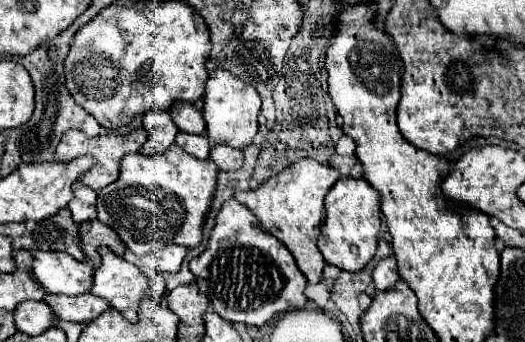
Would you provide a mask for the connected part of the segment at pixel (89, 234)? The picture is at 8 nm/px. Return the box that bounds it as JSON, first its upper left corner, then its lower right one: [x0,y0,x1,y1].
[78,219,124,265]

